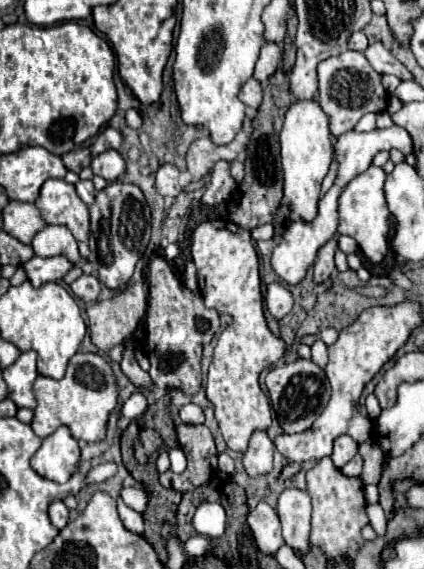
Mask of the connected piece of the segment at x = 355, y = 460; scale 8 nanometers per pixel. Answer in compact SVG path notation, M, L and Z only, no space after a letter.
M354 455L344 467L342 467L344 475L360 475L362 473L362 457Z

